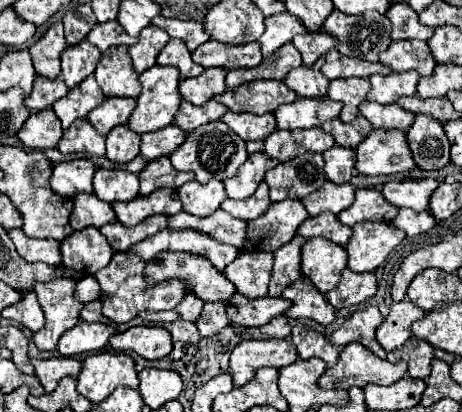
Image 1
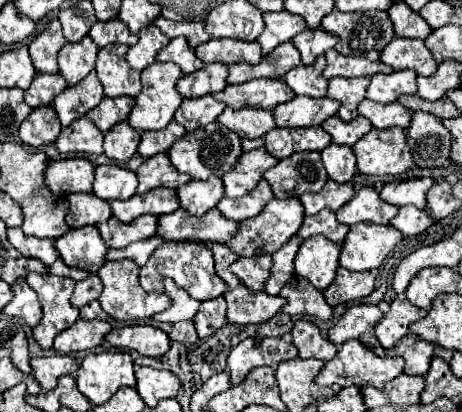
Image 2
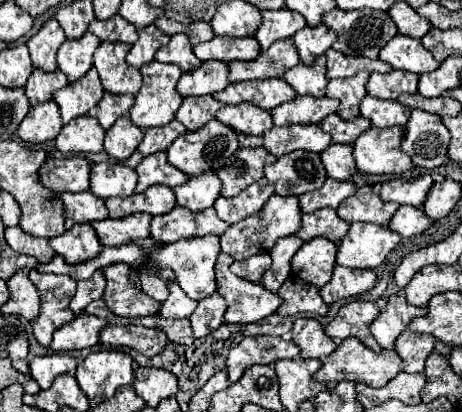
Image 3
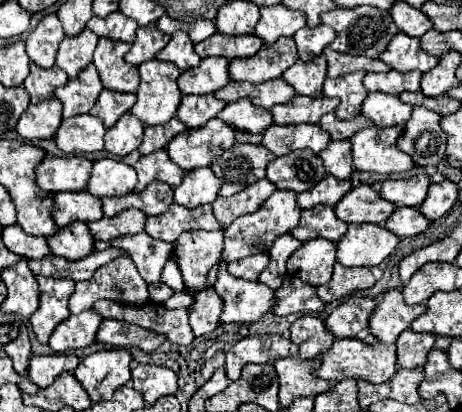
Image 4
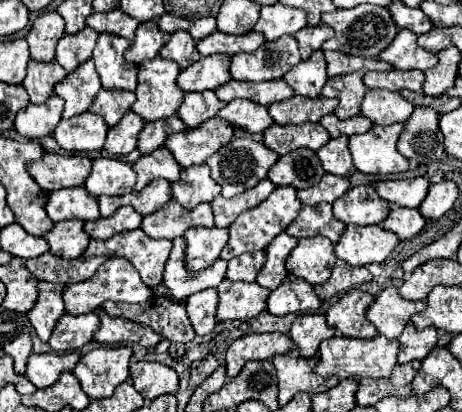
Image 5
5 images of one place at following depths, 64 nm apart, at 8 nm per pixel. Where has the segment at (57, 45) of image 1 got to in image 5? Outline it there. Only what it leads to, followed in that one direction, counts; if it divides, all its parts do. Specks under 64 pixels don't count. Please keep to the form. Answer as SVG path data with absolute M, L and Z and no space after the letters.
M44 12L40 14L30 32L26 34L26 42L30 46L30 56L40 62L52 62L54 60L54 48L64 36L64 20L58 12Z

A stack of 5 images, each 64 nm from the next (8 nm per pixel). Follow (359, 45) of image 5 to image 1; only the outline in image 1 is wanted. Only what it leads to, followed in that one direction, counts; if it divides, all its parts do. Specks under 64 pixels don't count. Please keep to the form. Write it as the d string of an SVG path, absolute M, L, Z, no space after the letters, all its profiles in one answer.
M334 10L324 20L322 28L338 40L336 48L340 54L370 62L378 62L378 54L384 52L392 42L390 20L380 12L348 16Z

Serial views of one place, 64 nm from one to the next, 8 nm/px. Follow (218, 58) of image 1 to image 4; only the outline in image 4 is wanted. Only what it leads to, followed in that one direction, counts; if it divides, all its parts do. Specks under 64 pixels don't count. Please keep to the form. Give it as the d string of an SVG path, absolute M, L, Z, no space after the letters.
M212 34L208 40L200 42L194 46L196 54L200 58L208 58L208 56L224 56L228 60L232 58L246 58L246 56L254 56L260 48L262 48L262 38L254 36L254 34L246 34L246 36L226 36L226 34Z

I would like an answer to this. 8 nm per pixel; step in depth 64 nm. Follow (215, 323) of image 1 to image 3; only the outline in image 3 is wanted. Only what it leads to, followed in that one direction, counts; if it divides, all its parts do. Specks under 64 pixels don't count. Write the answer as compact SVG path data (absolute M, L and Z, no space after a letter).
M210 294L202 298L190 316L194 336L204 338L212 330L216 330L224 322L224 312L226 312L226 300L220 294Z

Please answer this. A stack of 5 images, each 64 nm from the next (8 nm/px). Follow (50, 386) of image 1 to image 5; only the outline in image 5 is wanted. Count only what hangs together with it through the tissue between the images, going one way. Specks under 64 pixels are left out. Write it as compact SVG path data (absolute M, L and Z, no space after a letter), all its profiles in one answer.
M50 352L30 354L26 376L36 388L52 386L64 370L74 370L80 356L76 352Z

